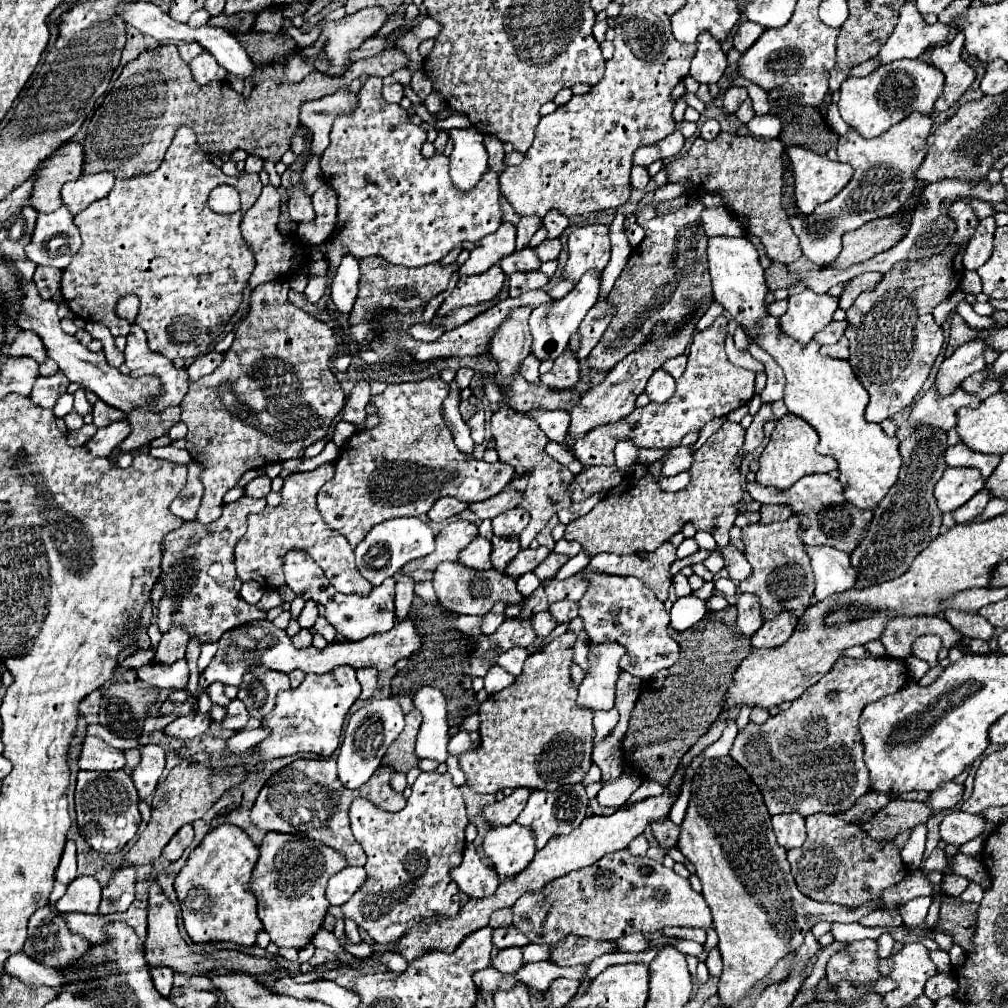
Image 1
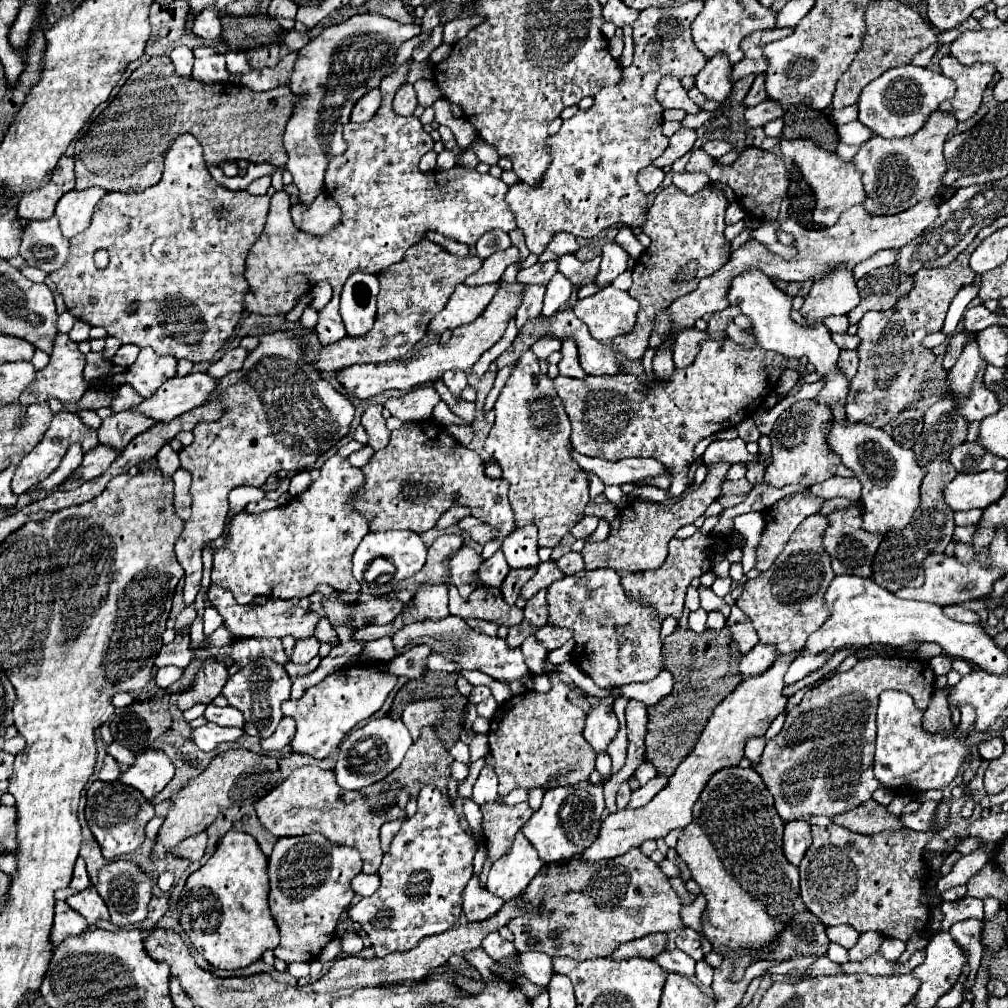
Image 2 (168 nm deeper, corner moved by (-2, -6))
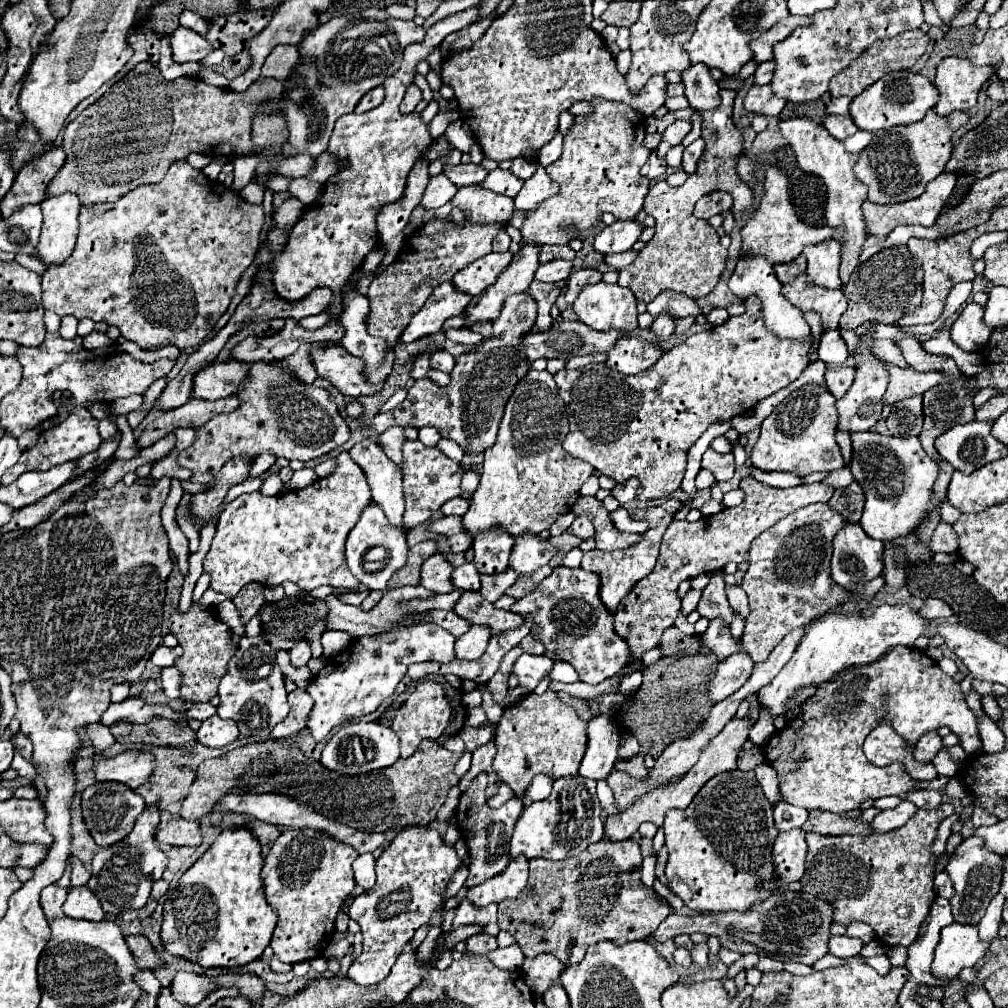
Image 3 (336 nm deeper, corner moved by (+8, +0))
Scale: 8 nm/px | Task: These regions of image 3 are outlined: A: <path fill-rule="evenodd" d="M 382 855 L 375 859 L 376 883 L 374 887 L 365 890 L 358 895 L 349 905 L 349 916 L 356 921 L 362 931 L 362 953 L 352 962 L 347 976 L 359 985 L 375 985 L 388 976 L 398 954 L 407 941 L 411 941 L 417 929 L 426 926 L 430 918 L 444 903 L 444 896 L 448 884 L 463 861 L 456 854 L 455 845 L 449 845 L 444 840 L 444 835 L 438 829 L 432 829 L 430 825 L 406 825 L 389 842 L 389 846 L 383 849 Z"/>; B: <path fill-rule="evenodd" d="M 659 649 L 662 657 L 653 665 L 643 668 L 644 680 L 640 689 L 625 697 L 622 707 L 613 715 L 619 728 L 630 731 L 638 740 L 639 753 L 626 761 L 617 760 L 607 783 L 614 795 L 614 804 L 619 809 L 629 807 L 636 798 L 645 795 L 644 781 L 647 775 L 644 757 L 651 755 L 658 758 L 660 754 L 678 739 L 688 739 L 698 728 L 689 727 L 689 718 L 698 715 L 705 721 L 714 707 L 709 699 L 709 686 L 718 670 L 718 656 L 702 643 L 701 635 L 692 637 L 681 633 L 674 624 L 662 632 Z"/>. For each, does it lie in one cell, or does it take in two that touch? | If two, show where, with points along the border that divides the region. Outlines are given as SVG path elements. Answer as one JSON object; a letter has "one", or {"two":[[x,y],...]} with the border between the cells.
{"A":"one","B":{"two":[[613,770],[626,772],[640,780]]}}

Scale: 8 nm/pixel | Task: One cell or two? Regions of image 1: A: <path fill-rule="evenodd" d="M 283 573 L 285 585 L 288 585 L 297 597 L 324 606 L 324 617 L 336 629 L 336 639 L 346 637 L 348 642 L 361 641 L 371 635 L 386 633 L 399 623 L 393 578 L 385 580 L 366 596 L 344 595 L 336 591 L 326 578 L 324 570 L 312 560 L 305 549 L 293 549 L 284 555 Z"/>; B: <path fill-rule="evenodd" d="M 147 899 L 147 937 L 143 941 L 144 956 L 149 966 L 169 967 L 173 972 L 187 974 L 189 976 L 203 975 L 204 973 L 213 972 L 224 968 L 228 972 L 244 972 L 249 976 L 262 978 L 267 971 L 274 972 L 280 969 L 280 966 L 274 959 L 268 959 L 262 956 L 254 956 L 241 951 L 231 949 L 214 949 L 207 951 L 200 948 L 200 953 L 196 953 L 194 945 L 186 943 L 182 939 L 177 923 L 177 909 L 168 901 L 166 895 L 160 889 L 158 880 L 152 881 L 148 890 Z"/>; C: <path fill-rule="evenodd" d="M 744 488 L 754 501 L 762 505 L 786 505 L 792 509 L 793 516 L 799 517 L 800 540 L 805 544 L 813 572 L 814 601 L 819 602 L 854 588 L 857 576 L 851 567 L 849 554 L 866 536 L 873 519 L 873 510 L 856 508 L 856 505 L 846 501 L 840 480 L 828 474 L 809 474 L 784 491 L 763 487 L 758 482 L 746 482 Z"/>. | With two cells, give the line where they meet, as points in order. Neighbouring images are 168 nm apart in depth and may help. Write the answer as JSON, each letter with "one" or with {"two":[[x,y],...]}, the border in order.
{"A":"one","B":"one","C":{"two":[[805,546],[827,544],[848,554]]}}

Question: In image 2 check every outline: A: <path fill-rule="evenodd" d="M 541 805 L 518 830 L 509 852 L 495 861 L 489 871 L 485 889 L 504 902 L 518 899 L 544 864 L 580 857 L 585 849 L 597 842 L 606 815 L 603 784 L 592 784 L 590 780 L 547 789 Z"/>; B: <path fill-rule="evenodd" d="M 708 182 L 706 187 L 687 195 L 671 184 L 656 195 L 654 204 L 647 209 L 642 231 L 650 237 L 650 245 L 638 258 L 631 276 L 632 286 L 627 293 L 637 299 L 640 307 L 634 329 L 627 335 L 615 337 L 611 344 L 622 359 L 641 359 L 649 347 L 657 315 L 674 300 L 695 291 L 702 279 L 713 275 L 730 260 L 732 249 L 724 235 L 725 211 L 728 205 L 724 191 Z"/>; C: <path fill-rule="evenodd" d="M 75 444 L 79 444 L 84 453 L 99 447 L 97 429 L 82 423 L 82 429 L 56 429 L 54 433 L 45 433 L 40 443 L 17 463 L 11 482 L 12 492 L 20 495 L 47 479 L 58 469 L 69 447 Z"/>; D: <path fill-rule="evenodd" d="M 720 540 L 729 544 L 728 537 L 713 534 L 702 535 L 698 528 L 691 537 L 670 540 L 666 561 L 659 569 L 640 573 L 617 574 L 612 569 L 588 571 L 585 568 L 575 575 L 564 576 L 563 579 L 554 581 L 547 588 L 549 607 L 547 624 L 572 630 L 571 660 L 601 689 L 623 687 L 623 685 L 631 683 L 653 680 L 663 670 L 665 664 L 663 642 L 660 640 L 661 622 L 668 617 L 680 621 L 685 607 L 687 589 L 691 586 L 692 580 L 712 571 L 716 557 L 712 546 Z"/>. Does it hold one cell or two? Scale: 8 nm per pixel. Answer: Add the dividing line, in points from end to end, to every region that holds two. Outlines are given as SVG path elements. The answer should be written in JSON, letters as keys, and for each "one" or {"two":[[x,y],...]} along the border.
{"A":{"two":[[521,830],[521,833],[545,863]]},"B":"one","C":"one","D":{"two":[[621,574],[620,583],[625,594],[634,601],[648,604],[656,612],[660,622]]}}

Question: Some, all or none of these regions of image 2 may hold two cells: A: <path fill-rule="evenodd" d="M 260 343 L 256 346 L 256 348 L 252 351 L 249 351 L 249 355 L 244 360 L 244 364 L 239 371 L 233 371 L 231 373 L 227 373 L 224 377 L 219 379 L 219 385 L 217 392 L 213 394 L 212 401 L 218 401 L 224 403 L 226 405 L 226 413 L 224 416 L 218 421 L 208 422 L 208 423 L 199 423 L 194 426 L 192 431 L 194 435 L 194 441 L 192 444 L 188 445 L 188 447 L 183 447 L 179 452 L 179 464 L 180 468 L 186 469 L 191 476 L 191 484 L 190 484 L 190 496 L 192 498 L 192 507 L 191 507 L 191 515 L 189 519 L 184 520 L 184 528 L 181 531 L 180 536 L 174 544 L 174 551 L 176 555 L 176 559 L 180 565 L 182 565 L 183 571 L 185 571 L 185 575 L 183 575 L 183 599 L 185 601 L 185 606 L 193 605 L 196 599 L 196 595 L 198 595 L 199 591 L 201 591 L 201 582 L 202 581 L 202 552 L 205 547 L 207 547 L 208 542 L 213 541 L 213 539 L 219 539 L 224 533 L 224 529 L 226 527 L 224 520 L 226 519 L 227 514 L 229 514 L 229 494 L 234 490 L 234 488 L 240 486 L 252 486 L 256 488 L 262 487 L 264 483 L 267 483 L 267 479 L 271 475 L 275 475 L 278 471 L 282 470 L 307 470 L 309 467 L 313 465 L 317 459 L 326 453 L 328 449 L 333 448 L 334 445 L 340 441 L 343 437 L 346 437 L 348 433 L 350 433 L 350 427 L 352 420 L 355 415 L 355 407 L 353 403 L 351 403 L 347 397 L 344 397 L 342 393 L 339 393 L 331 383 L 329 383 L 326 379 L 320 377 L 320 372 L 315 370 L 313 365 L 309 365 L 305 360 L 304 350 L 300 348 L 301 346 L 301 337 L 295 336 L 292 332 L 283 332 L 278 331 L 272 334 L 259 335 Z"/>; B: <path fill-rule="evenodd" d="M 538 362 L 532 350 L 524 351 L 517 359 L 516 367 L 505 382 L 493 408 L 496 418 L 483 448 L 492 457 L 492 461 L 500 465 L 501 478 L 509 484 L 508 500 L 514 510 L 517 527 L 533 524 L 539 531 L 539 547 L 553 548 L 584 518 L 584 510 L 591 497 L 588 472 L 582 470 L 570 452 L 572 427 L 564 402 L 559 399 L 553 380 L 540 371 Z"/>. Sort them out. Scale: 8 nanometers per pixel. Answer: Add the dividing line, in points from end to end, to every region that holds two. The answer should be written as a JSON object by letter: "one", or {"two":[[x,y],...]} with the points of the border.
{"A":"one","B":"one"}

